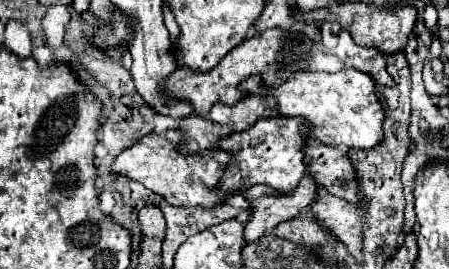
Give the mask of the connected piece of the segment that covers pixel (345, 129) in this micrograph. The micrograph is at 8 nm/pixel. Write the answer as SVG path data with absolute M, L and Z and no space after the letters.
M343 68L341 72L299 72L291 76L283 86L269 88L277 100L277 112L281 116L299 116L309 122L307 138L321 144L343 144L355 150L369 150L383 140L383 108L373 90L375 82L355 70Z

